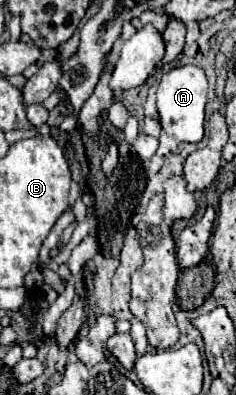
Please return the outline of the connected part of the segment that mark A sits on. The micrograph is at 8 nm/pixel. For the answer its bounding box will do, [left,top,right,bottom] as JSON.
[158,65,208,143]

